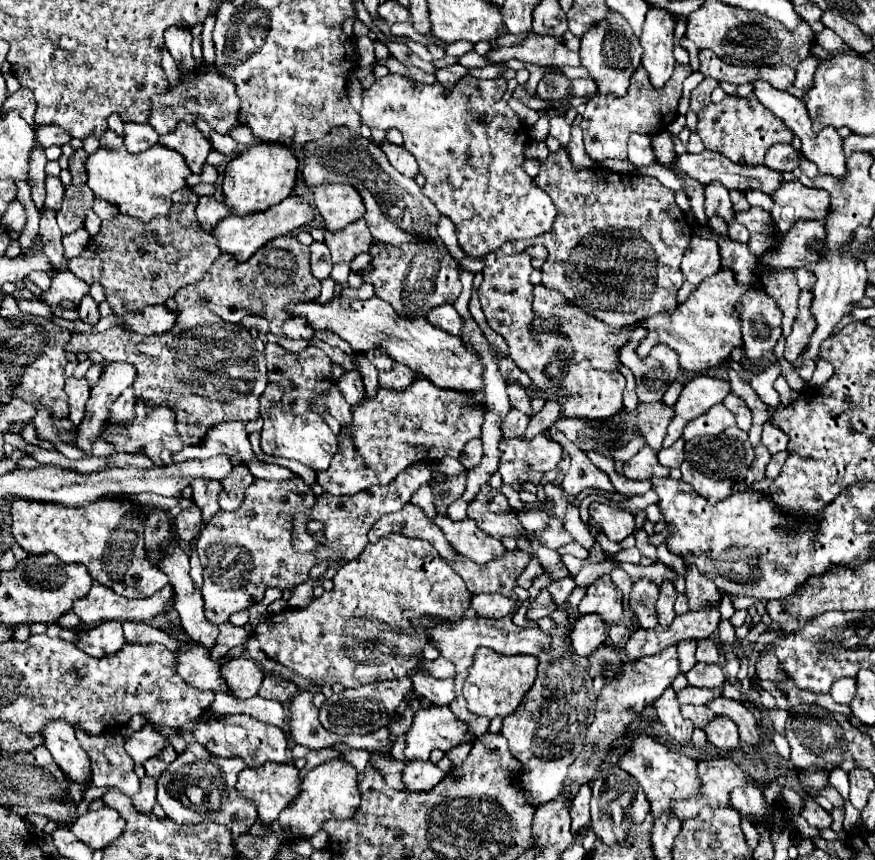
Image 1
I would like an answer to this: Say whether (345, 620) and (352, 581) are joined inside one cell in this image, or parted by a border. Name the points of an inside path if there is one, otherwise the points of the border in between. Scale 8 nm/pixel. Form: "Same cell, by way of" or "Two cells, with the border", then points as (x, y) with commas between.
Same cell, by way of (354, 600)

